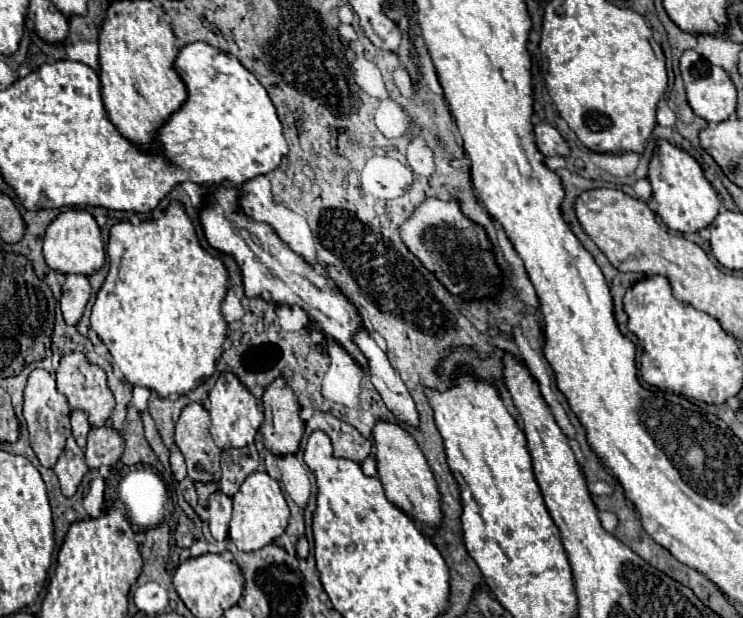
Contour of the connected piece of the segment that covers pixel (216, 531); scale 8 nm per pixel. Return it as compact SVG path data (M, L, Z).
M216 491L208 497L208 527L214 539L222 541L228 537L228 523L230 523L230 513L232 513L232 499L224 495L222 491Z

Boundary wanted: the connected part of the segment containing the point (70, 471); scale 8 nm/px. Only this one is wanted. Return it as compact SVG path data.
M74 437L66 439L66 447L60 455L60 459L54 465L54 471L60 479L60 489L66 497L72 497L76 493L76 487L80 485L82 477L88 471L88 465L84 461L84 449L78 447Z

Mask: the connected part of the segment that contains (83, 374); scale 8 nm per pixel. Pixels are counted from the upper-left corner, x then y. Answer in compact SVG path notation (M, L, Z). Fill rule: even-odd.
M70 353L60 359L60 365L56 369L56 385L58 391L62 391L68 397L70 407L84 409L88 413L92 427L100 427L110 419L114 409L114 395L106 383L106 373L100 365L90 363L84 353Z

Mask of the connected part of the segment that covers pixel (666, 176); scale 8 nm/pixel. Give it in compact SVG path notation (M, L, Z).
M658 141L658 149L648 165L648 179L652 183L652 197L658 203L656 213L674 231L700 231L702 227L708 227L720 211L720 197L716 195L710 181L704 177L698 161L670 141Z

